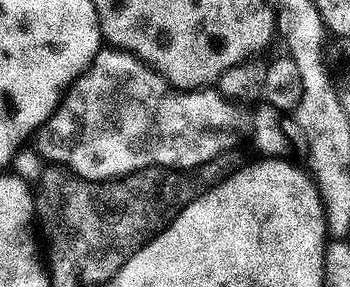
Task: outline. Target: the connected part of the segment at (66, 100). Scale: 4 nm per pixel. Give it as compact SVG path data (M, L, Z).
M111 46L101 47L100 53L92 59L90 62L90 66L87 70L85 70L77 80L75 80L72 85L68 87L67 92L64 93L63 100L60 101L60 105L56 107L54 116L55 119L51 121L50 129L52 128L52 132L56 137L53 138L52 144L44 144L39 145L38 151L41 156L44 157L45 161L51 162L56 166L63 166L73 172L78 176L82 176L87 180L111 180L115 178L119 178L122 176L128 176L131 172L140 172L141 170L152 170L157 168L174 168L177 170L195 170L200 167L202 164L208 164L210 161L215 160L217 158L223 157L225 155L224 151L227 150L228 147L232 144L232 108L234 108L233 101L229 100L227 96L221 96L219 91L216 90L170 90L170 86L166 83L161 76L157 74L155 70L149 68L147 64L142 63L136 56L131 56L129 52L122 52L118 48L114 48Z

